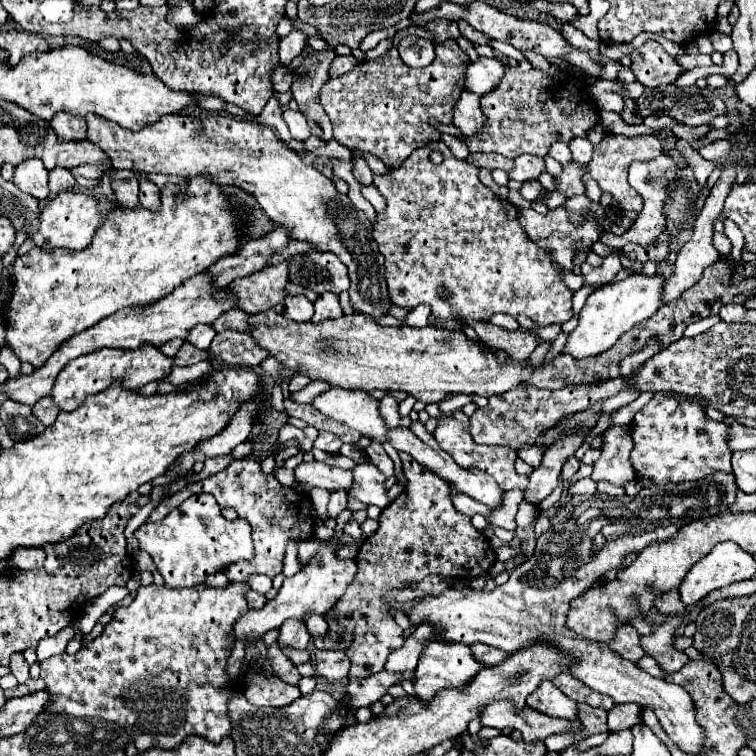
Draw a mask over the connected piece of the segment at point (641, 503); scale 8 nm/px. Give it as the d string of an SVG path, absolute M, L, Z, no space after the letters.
M715 473L713 477L691 483L663 487L651 485L641 489L637 497L611 497L597 493L595 499L573 495L553 515L547 533L537 537L533 557L513 569L505 585L497 587L493 593L475 589L463 593L457 589L447 589L439 597L425 597L417 605L403 605L403 609L411 617L411 623L433 623L439 635L465 645L485 643L511 655L529 645L547 643L565 657L573 659L569 673L575 679L579 677L579 681L587 687L609 695L615 703L637 703L639 707L651 707L671 741L675 741L685 753L699 755L703 729L695 721L695 707L689 693L681 685L667 683L665 679L657 679L641 671L635 663L611 651L607 643L579 639L565 627L565 617L571 599L583 595L583 591L587 591L599 575L621 567L625 555L643 551L657 539L675 535L685 521L697 521L705 515L705 511L713 511L713 515L723 513L735 501L735 493L735 477Z

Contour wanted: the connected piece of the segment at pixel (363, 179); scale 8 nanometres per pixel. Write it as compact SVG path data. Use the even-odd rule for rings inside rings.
M353 159L353 163L355 163L355 169L353 169L355 179L357 179L361 185L371 185L371 183L373 183L373 173L371 173L371 169L365 165L365 161L363 161L363 159Z

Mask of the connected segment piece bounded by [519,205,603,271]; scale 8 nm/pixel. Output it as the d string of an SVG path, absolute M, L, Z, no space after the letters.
M561 205L557 209L549 209L547 215L539 215L533 209L519 209L519 221L521 221L521 227L525 229L525 233L529 235L529 239L533 239L541 249L549 251L551 259L565 271L573 269L575 249L591 247L593 243L599 241L599 237L603 233L603 229L599 227L599 221L595 219L593 213L589 213L581 223L571 223L565 205Z

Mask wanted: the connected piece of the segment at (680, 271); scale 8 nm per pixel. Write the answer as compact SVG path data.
M725 165L725 167L721 169L721 173L723 173L723 175L721 175L719 183L713 187L711 195L707 197L707 201L705 201L705 205L703 205L703 209L701 209L701 215L695 219L695 227L693 227L691 239L683 245L683 249L681 249L679 255L677 255L675 273L663 283L663 305L675 301L683 291L687 291L689 287L693 287L693 285L701 279L703 271L705 271L707 267L711 267L711 263L717 263L717 259L721 257L721 255L717 253L717 249L713 247L713 221L719 219L721 213L723 213L725 197L727 197L729 189L731 189L731 183L735 181L735 169L733 169L733 165Z

